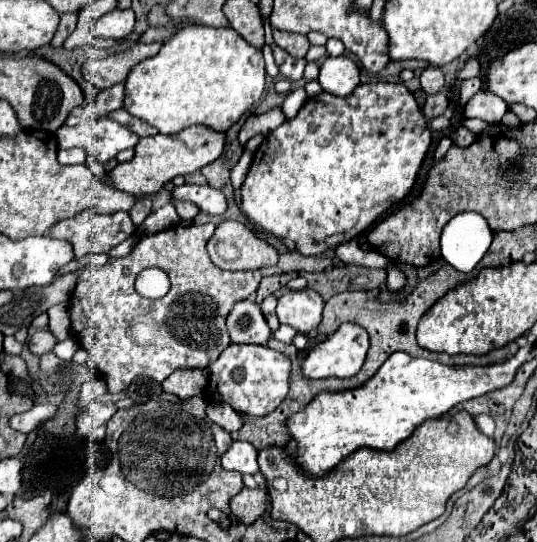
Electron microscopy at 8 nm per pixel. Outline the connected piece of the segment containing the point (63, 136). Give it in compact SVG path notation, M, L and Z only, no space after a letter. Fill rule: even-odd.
M108 117L92 123L80 123L76 127L62 125L56 131L56 139L60 149L82 147L86 155L94 157L98 163L106 163L114 159L122 149L130 149L138 143L138 137L128 131L128 127L114 123Z

